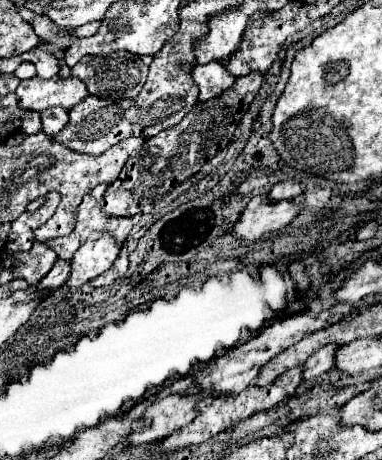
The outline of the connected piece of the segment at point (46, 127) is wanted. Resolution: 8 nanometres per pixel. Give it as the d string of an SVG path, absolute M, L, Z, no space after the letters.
M55 106L55 108L51 108L51 110L43 110L43 112L41 112L41 122L43 122L43 132L55 136L55 134L59 134L59 132L65 128L65 124L69 122L69 112L63 110L63 108L59 108L59 106Z

